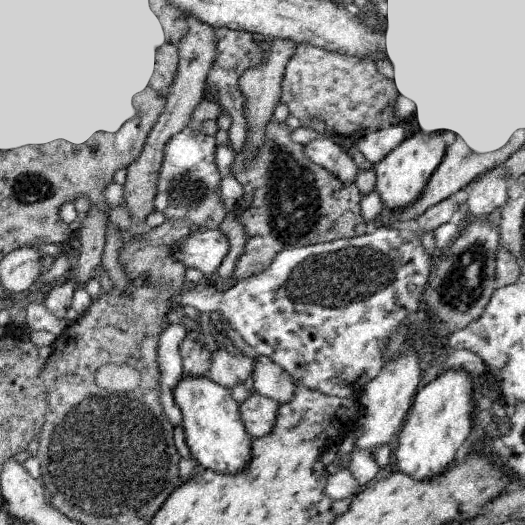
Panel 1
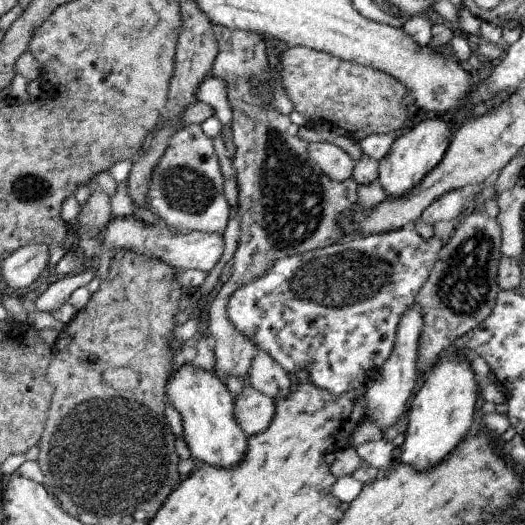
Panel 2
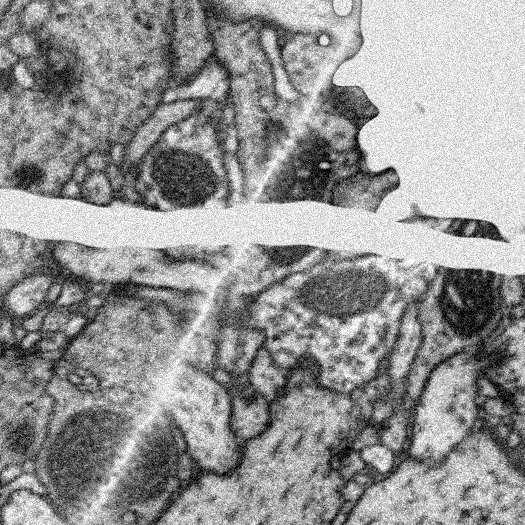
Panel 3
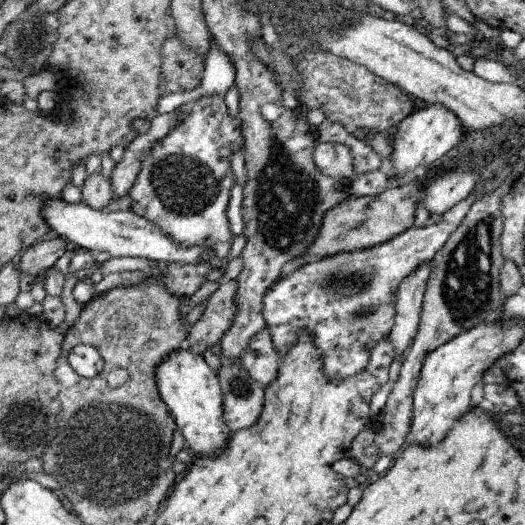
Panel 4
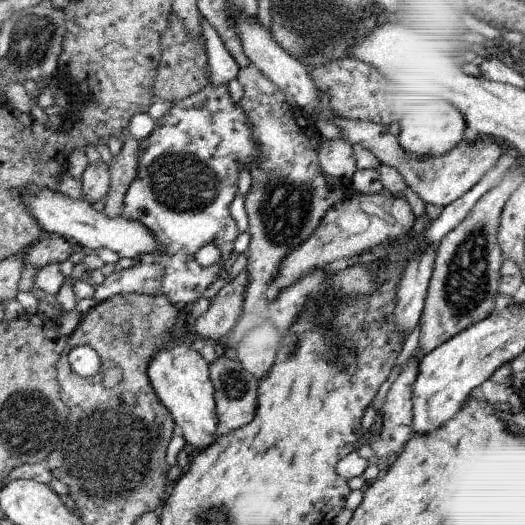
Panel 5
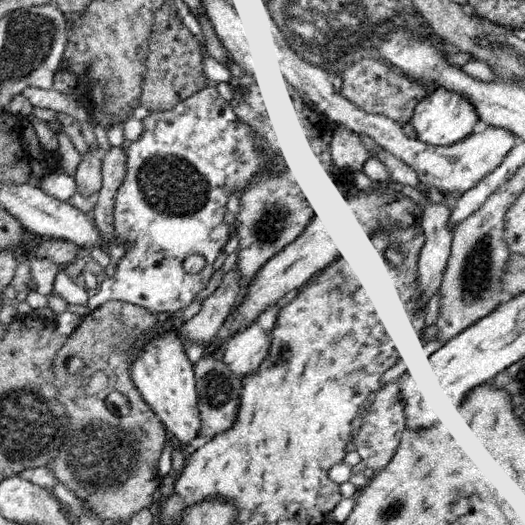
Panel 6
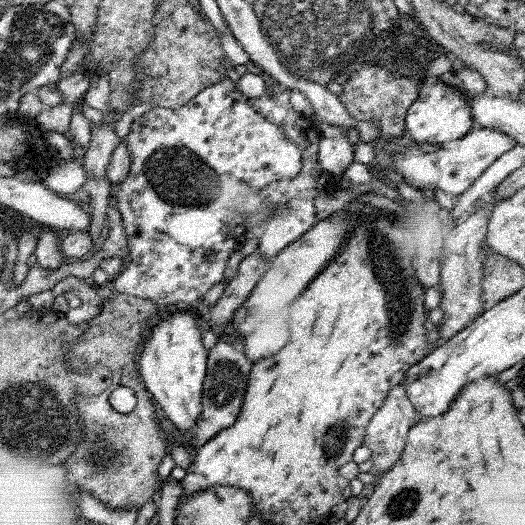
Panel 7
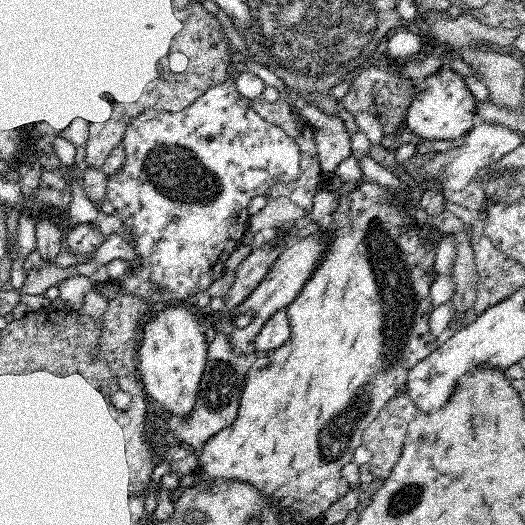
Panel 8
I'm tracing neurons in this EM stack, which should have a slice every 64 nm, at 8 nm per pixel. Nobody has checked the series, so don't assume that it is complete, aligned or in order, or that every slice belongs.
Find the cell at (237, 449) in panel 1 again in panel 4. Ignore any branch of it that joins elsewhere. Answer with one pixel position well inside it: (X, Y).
(188, 385)

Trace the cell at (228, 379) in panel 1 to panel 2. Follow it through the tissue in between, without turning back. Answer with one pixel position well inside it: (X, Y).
(286, 206)

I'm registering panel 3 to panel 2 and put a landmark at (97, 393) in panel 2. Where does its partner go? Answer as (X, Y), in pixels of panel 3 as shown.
(93, 406)

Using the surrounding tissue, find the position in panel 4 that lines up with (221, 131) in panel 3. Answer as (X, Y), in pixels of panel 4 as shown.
(222, 139)

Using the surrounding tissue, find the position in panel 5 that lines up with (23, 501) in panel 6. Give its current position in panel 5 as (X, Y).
(27, 499)

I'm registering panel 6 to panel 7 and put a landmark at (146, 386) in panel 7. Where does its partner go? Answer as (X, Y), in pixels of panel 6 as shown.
(137, 391)

